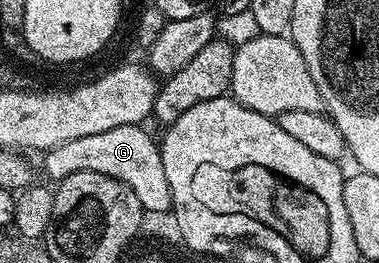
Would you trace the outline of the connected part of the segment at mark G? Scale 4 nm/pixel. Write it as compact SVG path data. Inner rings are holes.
M142 124L116 126L116 130L103 130L101 134L87 134L85 138L72 138L72 142L60 142L45 153L42 168L54 182L68 178L68 174L95 172L108 178L124 182L140 198L140 206L145 206L151 214L169 213L173 209L172 190L164 174L164 158L159 141L145 132Z

